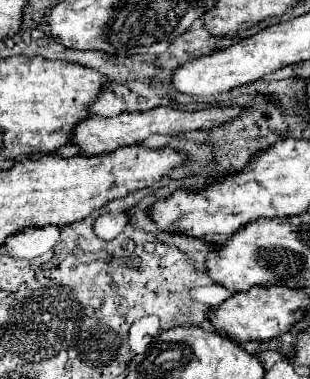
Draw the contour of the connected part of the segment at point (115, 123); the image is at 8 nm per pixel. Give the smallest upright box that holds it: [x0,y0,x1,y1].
[71,107,239,155]

